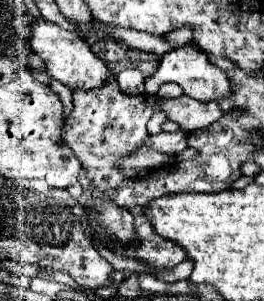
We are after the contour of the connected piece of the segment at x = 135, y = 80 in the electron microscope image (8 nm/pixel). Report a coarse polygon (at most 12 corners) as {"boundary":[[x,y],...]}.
{"boundary":[[122,70],[116,80],[124,94],[144,94],[140,70]]}

